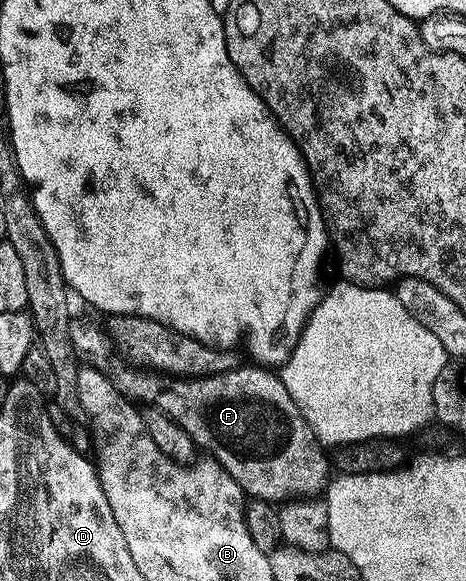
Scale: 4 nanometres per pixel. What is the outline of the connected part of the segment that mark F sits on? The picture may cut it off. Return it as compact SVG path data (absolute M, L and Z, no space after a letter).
M259 364L237 365L230 372L222 372L205 378L174 378L157 374L155 370L121 365L121 370L111 371L113 384L125 398L133 403L144 402L147 407L157 406L170 420L174 420L187 432L201 451L215 458L234 480L238 480L249 499L283 504L289 500L312 500L325 489L330 481L330 458L316 433L302 416L298 404L290 400L286 384L279 373Z

